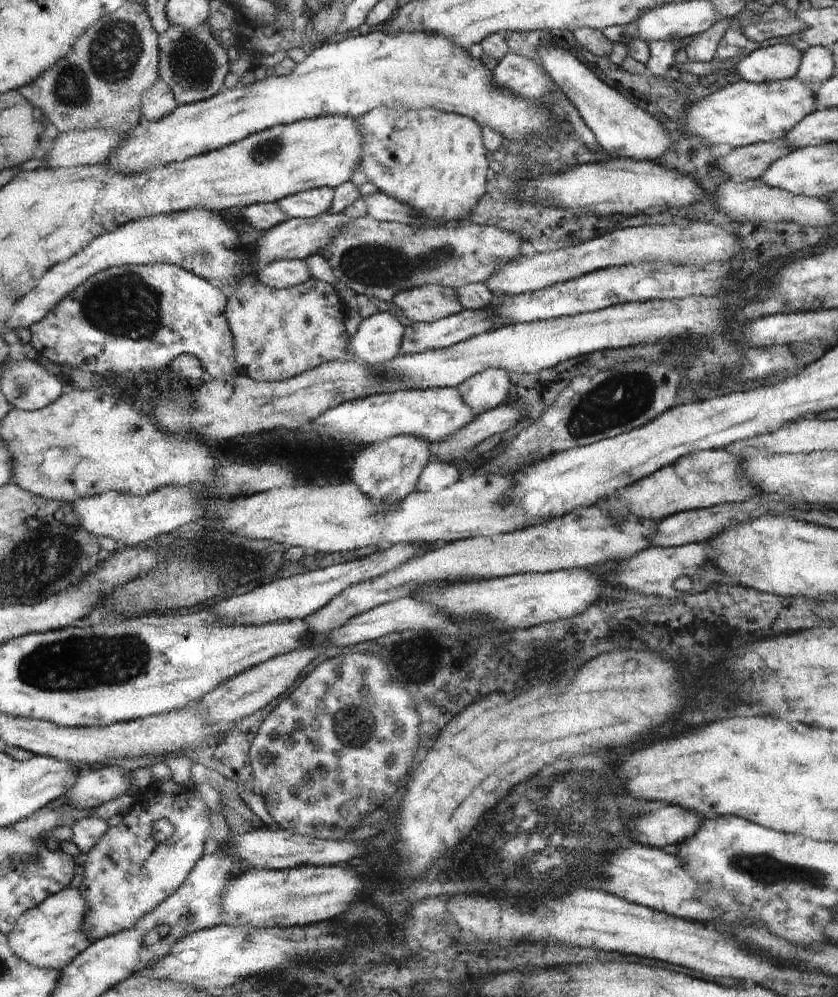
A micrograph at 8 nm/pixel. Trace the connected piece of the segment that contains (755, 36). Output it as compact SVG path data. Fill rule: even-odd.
M770 16L764 18L756 18L753 20L753 24L744 28L744 34L746 38L751 41L761 43L766 39L773 39L778 36L785 37L786 35L792 35L796 31L801 31L805 27L802 18L796 20L790 20L787 22L777 21Z

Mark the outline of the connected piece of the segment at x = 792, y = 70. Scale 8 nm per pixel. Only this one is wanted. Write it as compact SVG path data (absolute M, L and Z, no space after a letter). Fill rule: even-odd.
M795 44L760 47L741 58L734 68L744 81L763 83L796 77L803 52Z

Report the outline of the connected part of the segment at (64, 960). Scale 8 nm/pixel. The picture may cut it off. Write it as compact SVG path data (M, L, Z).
M68 887L52 895L39 907L27 912L17 923L15 931L8 935L15 955L45 969L53 968L64 971L94 942L87 930L87 916L90 910L91 906L80 888Z

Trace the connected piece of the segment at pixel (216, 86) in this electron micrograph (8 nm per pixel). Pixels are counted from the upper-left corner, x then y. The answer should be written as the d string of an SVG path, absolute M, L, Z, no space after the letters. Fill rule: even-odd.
M209 23L195 29L170 24L166 32L160 33L160 76L171 85L180 105L192 104L224 92L226 76L231 71L228 47L222 42Z

